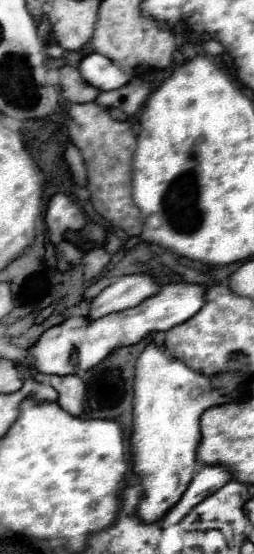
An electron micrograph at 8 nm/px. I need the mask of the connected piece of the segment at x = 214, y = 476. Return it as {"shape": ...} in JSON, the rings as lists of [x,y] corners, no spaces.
{"shape":[[[201,467],[193,477],[189,489],[183,493],[181,501],[163,517],[161,527],[169,527],[181,521],[187,515],[187,511],[191,511],[191,507],[199,503],[199,499],[205,499],[207,495],[211,495],[211,491],[217,491],[227,481],[231,481],[231,475],[227,475],[223,467]]]}

